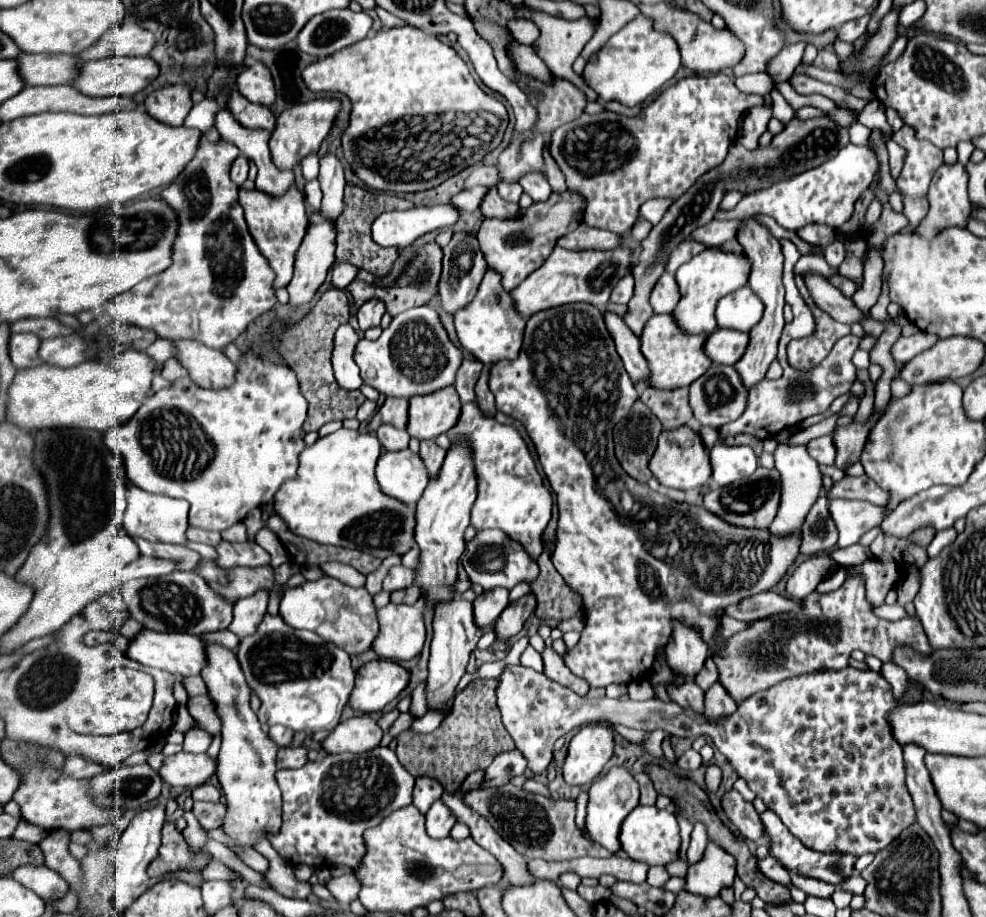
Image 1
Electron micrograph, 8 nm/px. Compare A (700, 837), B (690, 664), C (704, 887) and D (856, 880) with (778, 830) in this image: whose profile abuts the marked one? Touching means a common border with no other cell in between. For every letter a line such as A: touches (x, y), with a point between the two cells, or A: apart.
A: apart
B: apart
C: apart
D: touches (846, 878)

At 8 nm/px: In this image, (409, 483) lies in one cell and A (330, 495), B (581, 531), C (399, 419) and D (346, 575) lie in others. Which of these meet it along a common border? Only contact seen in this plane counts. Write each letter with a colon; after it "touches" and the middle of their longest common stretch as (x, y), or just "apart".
A: touches (383, 491)
B: apart
C: apart
D: apart

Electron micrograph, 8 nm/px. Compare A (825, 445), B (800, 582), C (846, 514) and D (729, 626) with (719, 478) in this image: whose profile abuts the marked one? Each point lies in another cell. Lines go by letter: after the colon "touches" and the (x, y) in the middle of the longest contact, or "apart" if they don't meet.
A: apart
B: apart
C: apart
D: apart

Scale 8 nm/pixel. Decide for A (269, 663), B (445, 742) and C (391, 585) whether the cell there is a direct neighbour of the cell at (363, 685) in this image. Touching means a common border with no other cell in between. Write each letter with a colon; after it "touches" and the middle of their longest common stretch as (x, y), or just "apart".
A: touches (351, 689)
B: apart
C: apart

